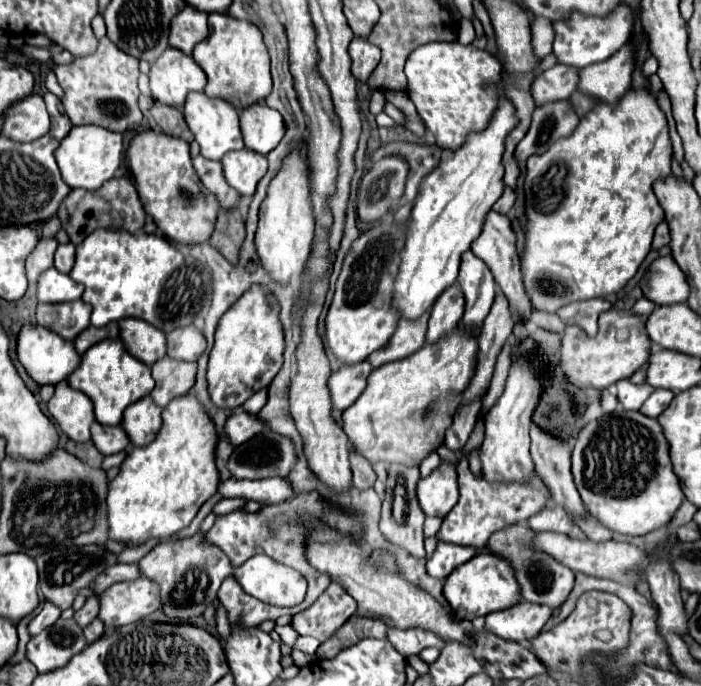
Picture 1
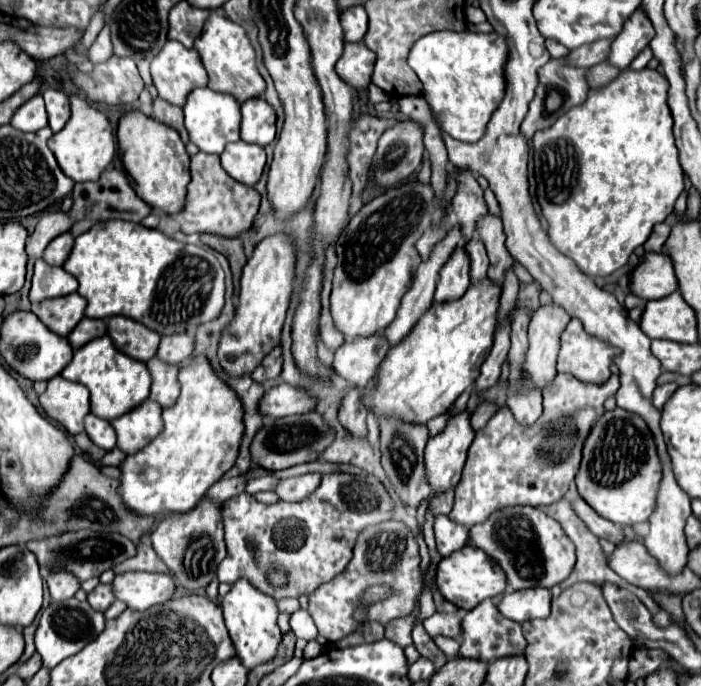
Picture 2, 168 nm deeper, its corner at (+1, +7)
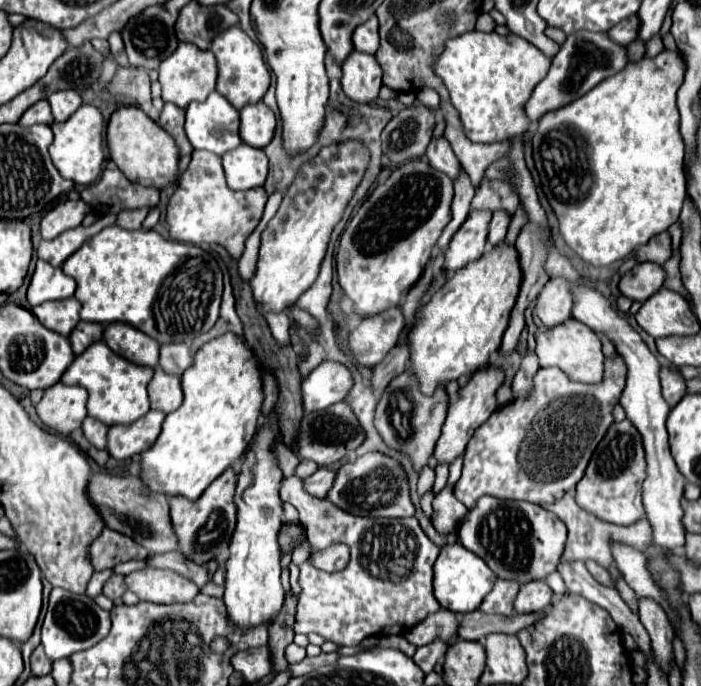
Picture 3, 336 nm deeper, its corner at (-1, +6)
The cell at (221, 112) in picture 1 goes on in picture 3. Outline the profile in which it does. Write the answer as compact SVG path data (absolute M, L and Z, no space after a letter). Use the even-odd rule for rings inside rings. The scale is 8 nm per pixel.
M218 92L186 108L186 134L196 150L222 156L242 140L238 136L238 110Z

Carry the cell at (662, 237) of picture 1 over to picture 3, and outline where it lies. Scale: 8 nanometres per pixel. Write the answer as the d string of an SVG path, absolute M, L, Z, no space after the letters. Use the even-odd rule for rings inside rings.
M662 232L662 234L650 238L650 242L646 246L640 246L636 250L638 262L664 264L670 256L672 256L672 248L670 248L670 234L668 232Z

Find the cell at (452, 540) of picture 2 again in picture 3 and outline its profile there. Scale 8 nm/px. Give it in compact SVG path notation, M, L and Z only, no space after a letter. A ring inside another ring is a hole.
M446 484L436 496L434 496L434 514L432 514L432 522L436 526L438 532L444 534L452 534L456 532L458 522L462 520L462 516L466 516L466 506L462 506L462 502L458 502L458 498L454 498L454 490L450 484Z

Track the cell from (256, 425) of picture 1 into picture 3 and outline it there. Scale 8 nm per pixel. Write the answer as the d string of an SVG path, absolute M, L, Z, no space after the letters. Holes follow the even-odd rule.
M324 360L316 370L312 370L302 380L302 396L304 410L324 410L336 402L342 402L346 394L352 390L354 378L348 366L340 362Z

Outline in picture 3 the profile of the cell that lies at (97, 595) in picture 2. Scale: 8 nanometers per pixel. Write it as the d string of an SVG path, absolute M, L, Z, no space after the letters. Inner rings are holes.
M112 574L110 580L104 584L104 596L108 596L110 600L120 598L126 592L126 582L122 574Z

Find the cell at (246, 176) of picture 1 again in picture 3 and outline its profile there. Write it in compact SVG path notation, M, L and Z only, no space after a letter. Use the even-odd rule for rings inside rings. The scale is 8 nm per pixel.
M248 144L226 152L222 156L228 186L234 190L250 190L262 186L268 176L268 158L262 150Z

